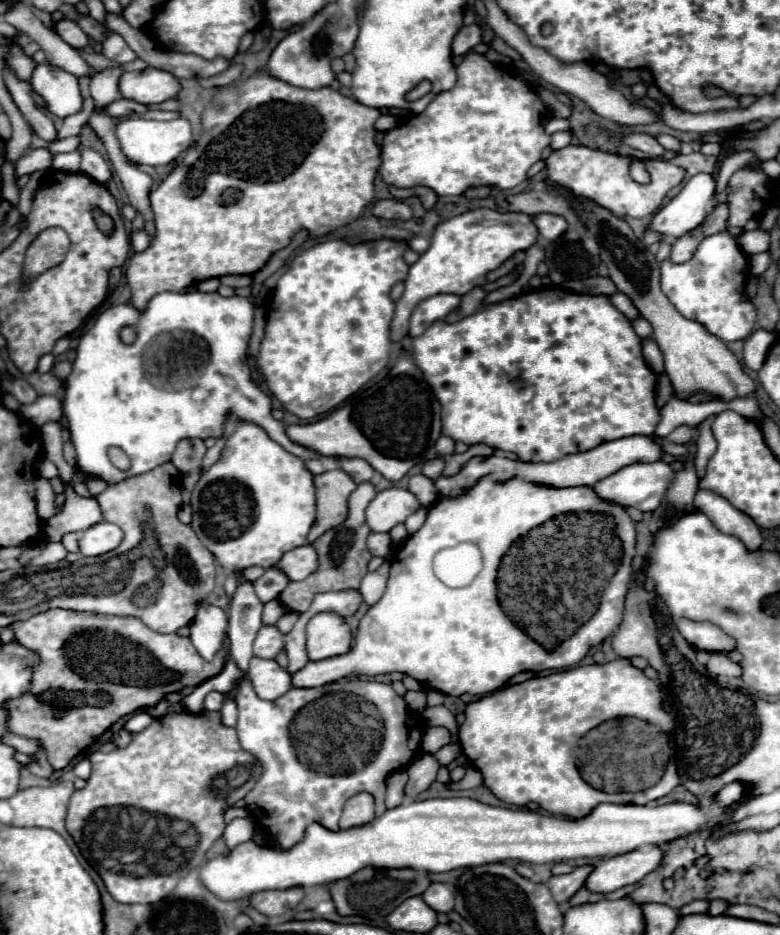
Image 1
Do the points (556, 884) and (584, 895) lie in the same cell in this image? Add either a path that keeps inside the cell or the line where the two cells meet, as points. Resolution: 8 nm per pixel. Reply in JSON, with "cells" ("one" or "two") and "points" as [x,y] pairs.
{"cells":"two","points":[[567,906],[568,902],[571,900],[571,897],[573,897],[573,895],[575,895],[575,893],[582,886],[585,886]]}

